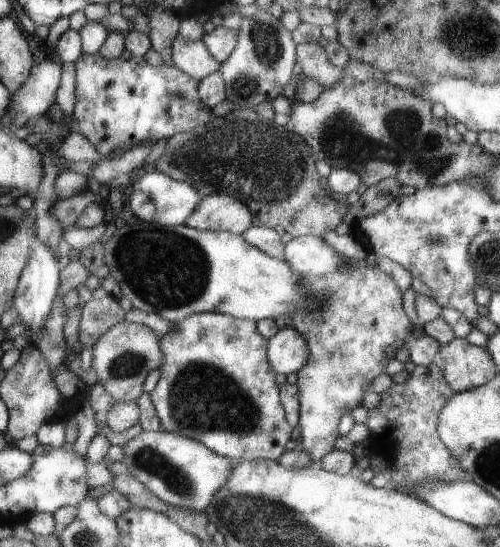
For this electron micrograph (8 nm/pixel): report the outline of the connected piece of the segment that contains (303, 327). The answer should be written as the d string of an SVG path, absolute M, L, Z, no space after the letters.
M349 260L350 271L336 271L329 275L301 274L307 286L304 302L289 316L294 322L292 328L306 339L310 357L306 365L297 372L300 448L306 451L315 464L322 461L332 450L334 440L338 438L338 422L343 414L363 404L363 398L371 382L385 372L388 361L395 358L396 350L408 340L412 324L402 308L402 294L392 282L392 278L377 266L371 267L365 260L358 265Z

